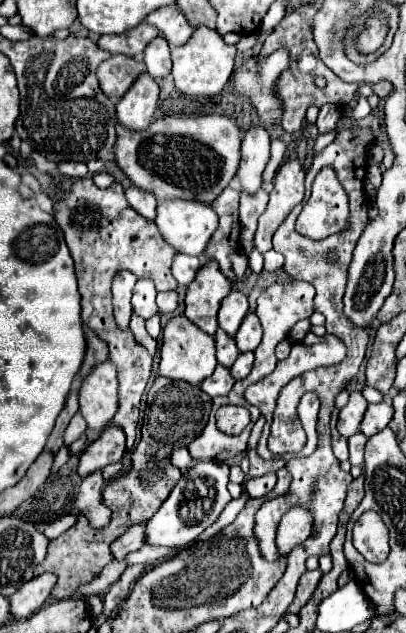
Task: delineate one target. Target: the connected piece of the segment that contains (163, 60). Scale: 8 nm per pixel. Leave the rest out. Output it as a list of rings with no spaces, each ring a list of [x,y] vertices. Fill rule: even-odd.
[[[157,36],[145,48],[145,66],[153,78],[165,78],[171,72],[169,44],[167,44],[167,40],[163,40],[163,36]]]

